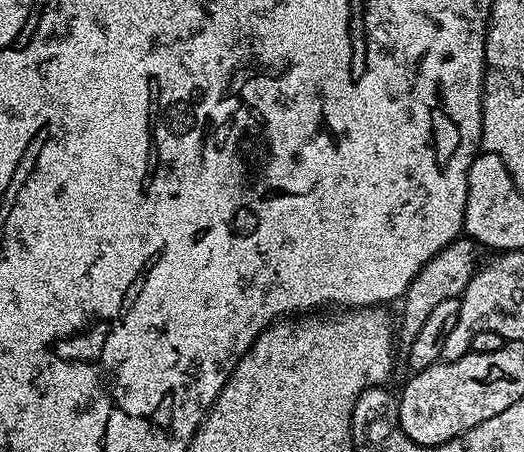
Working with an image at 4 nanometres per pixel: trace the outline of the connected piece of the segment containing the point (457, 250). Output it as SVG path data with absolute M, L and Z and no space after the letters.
M458 237L451 245L447 245L411 281L411 285L405 290L403 298L400 300L401 306L401 331L399 327L399 339L402 344L408 345L415 341L415 333L419 333L419 328L423 326L423 321L427 321L428 315L443 301L458 298L465 292L467 285L471 281L473 272L478 270L477 263L478 244L468 237Z

